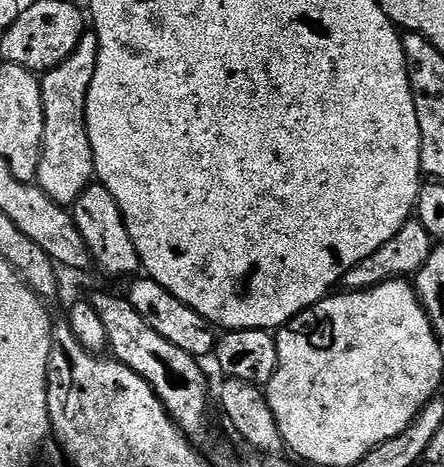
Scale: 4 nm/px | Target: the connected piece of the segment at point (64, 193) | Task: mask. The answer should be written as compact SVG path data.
M94 32L84 33L83 39L77 44L75 51L57 68L46 71L41 78L45 132L43 133L37 184L54 202L68 208L74 207L75 201L81 196L81 192L85 192L85 188L92 185L95 178L93 148L89 144L89 132L87 131L87 97L89 96L89 84L93 84L93 72L98 55L99 41L97 36Z

